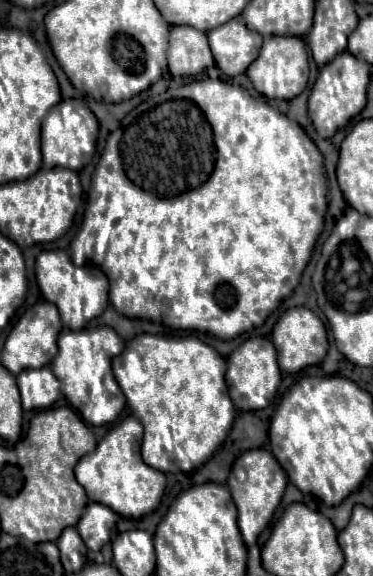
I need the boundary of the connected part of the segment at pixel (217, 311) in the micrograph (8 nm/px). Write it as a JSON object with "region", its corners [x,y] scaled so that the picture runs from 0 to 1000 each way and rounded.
{"region":[[[579,113],[555,118],[520,132],[515,146],[501,144],[483,153],[456,153],[440,163],[397,170],[391,177],[365,184],[327,208],[322,222],[290,236],[290,247],[279,253],[268,281],[247,306],[225,382],[220,382],[198,420],[188,424],[188,444],[204,462],[257,458],[290,479],[295,524],[316,545],[343,549],[343,552],[386,552],[386,556],[429,559],[456,569],[531,573],[531,576],[584,583],[595,590],[622,590],[638,580],[654,580],[676,569],[702,566],[708,556],[724,549],[724,542],[761,517],[772,517],[788,507],[794,493],[804,490],[804,479],[831,451],[836,431],[869,392],[869,372],[874,372],[874,354],[879,354],[869,274],[799,212],[777,208],[751,191],[729,188],[710,172],[694,170],[700,163],[681,155],[662,130],[649,128],[646,132],[651,137],[657,134],[657,141],[643,137],[651,144],[643,148],[662,156],[633,146],[617,146],[622,139],[601,130]]]}

